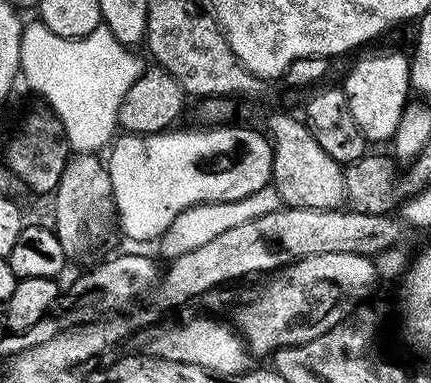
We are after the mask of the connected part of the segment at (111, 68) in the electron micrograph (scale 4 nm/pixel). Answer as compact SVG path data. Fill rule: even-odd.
M25 23L22 34L22 54L20 55L23 83L25 80L40 95L37 97L52 108L54 114L58 114L66 130L69 149L77 153L96 154L101 151L99 148L104 150L112 144L118 132L119 106L122 105L122 98L146 68L145 62L136 60L132 52L135 51L129 45L118 42L118 38L114 38L114 34L103 26L95 28L89 36L71 40L70 38L58 38L58 34L54 34L54 30L50 30L45 24Z

